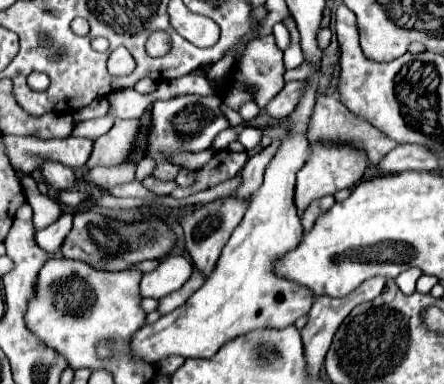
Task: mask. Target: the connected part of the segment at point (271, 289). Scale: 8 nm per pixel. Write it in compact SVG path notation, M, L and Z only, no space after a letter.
M317 76L309 78L305 94L291 116L283 120L289 128L289 136L281 140L281 148L265 170L261 188L253 194L243 222L235 228L231 240L223 248L223 254L215 266L215 274L177 310L163 316L159 322L141 328L133 336L133 354L145 362L159 362L171 354L183 358L211 358L231 338L247 334L257 328L287 328L297 318L307 316L313 294L297 282L283 280L273 272L273 262L287 254L287 250L299 246L303 238L303 226L295 214L293 190L295 174L305 164L309 144L305 138L307 122L315 106Z

